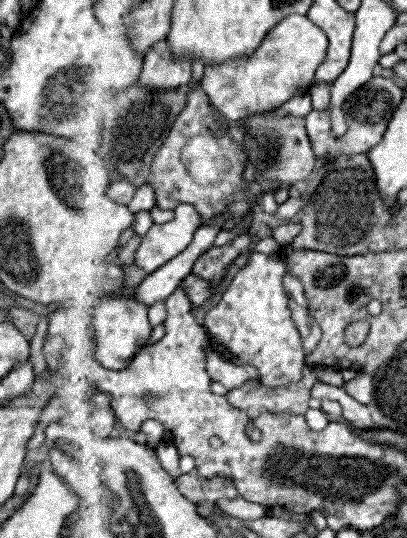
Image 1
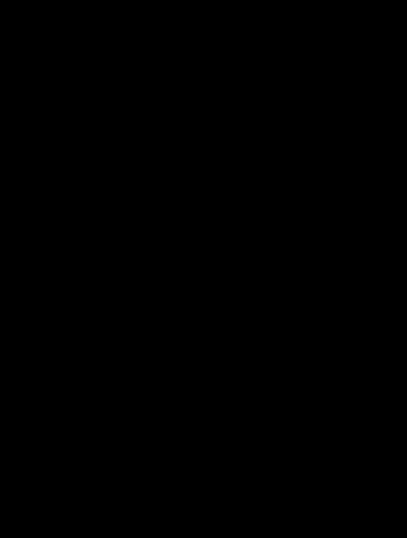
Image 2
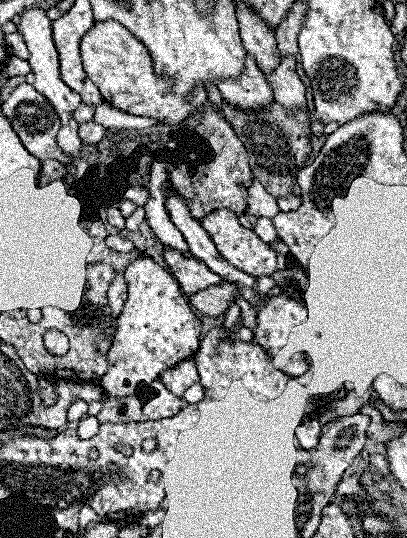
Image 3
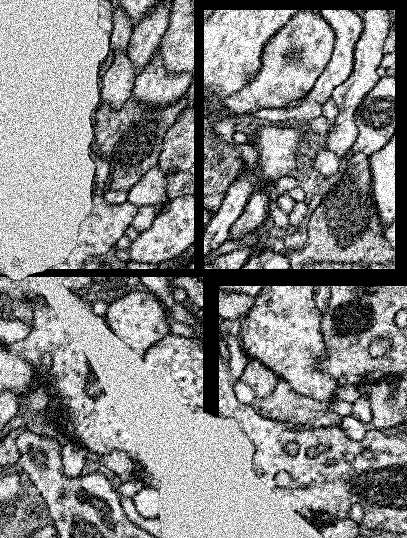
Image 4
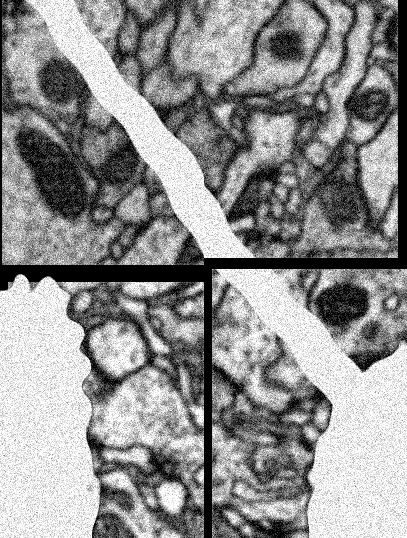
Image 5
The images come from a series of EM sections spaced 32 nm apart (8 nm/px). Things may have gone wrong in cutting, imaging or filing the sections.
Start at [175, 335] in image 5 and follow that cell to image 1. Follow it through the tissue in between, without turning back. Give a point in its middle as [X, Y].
[198, 293]

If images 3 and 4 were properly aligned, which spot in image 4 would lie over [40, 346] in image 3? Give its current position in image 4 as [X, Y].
[397, 349]

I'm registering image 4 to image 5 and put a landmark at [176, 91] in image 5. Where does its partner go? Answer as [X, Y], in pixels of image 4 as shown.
[166, 94]

